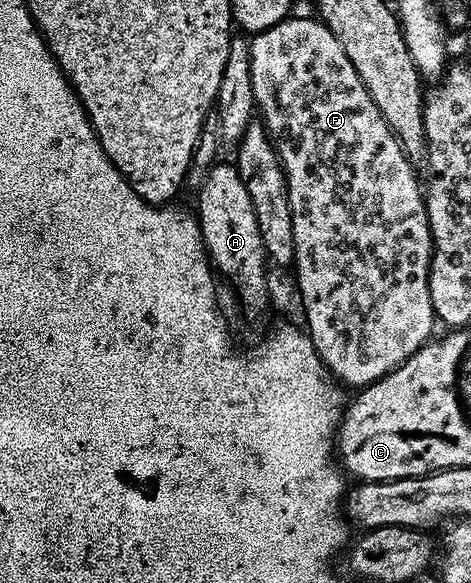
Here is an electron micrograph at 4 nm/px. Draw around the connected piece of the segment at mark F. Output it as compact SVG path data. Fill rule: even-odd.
M289 16L284 21L274 24L274 28L255 35L248 47L250 76L254 84L256 110L276 149L287 182L289 206L293 218L294 269L296 268L294 286L298 291L298 298L300 294L301 304L304 305L304 318L308 321L306 333L311 338L320 361L324 363L333 379L339 380L345 387L363 388L371 386L379 378L386 377L391 370L397 370L406 359L414 356L433 337L432 325L437 325L438 319L430 300L432 233L428 223L426 198L422 193L422 182L416 179L416 174L412 171L415 170L413 163L408 161L400 142L386 124L382 112L378 110L378 104L370 100L370 92L366 92L358 72L354 72L354 64L350 64L346 52L342 52L342 44L338 44L334 32L330 32L330 28L323 22L315 17L312 18Z

